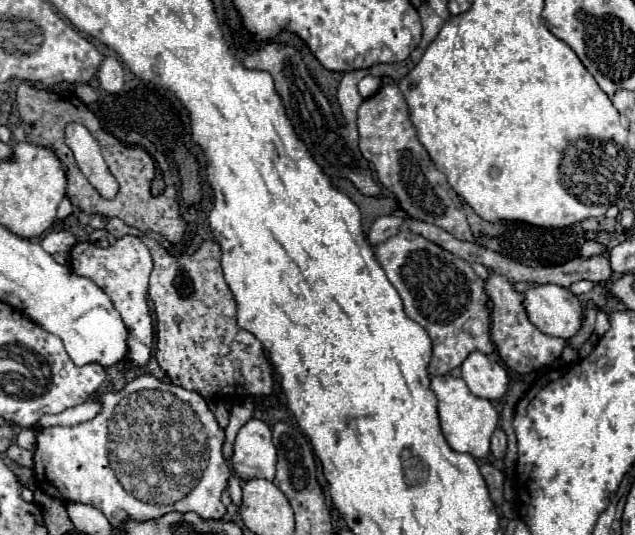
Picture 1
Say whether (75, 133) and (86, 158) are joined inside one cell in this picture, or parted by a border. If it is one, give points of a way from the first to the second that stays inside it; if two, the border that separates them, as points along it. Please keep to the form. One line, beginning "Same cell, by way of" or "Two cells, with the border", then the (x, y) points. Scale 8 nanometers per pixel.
Same cell, by way of (84, 144)

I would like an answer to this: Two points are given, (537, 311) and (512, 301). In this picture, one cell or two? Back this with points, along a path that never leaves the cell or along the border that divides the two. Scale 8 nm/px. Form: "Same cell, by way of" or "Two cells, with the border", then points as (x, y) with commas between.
Two cells, with the border (524, 293), (524, 308), (526, 309), (528, 320), (540, 332), (544, 332), (548, 336), (563, 338), (566, 341)

